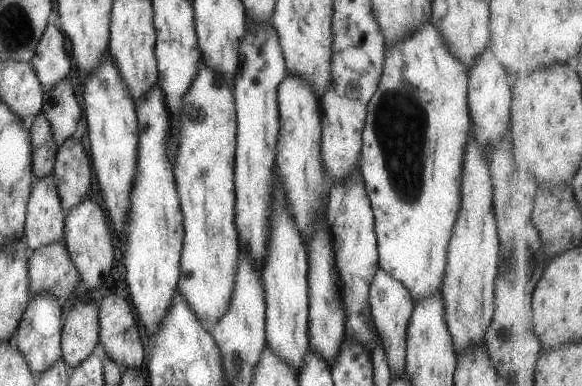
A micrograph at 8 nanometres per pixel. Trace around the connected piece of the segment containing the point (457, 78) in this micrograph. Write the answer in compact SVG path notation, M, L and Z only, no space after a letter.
M430 18L425 19L420 27L416 27L410 35L402 37L400 41L396 41L394 45L385 47L383 51L382 73L378 87L374 91L374 95L370 97L368 105L366 105L366 117L364 127L361 131L361 150L358 163L360 163L360 173L362 174L362 185L366 189L368 201L373 213L373 229L376 239L376 251L378 251L378 267L382 268L388 275L397 279L406 291L410 293L410 299L416 303L418 299L424 299L432 293L441 293L442 277L444 277L444 267L446 267L446 247L452 235L452 225L456 221L458 208L460 207L460 171L462 171L462 155L464 155L464 147L466 147L466 137L468 130L471 129L471 121L467 106L467 69L448 51L440 31L430 23Z

